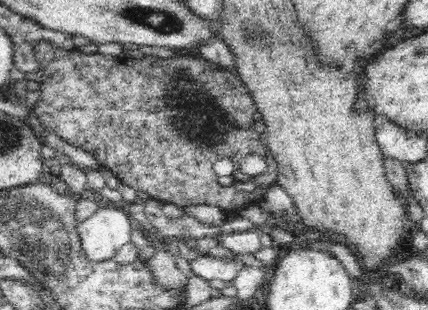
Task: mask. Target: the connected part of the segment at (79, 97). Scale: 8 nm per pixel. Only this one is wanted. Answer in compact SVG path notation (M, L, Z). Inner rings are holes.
M42 41L35 46L35 56L39 63L39 69L43 72L43 79L37 85L42 89L42 96L30 107L30 114L35 125L41 126L47 133L54 133L64 141L72 144L74 147L82 148L84 151L92 153L102 166L107 166L119 179L132 189L146 192L150 198L165 203L173 203L177 206L186 206L186 204L208 204L209 206L218 206L222 210L234 210L246 207L253 203L253 199L260 199L267 189L276 182L277 165L272 157L272 150L263 142L262 135L256 132L254 125L254 114L256 114L257 106L252 93L246 88L244 82L236 75L235 72L220 69L208 62L201 56L192 56L184 53L177 53L176 56L166 60L162 58L154 58L146 55L142 60L132 57L110 56L100 53L86 54L78 48L67 49L58 45ZM249 154L261 156L266 163L268 169L262 174L250 176L240 170L244 158ZM228 157L233 163L235 170L231 174L232 182L230 184L222 184L220 178L213 172L214 163L220 158Z

